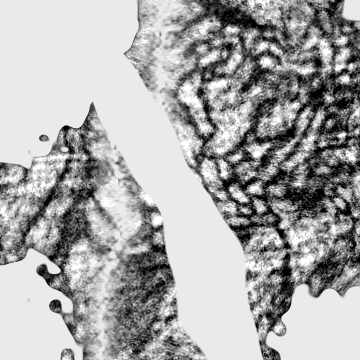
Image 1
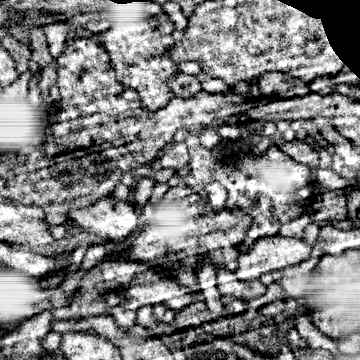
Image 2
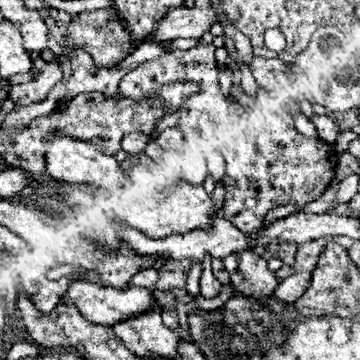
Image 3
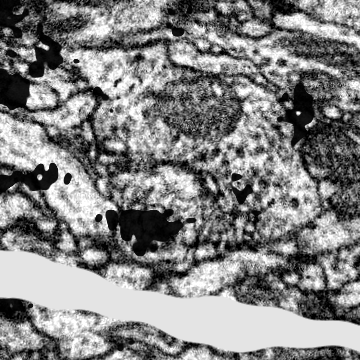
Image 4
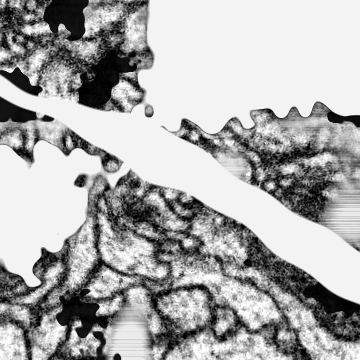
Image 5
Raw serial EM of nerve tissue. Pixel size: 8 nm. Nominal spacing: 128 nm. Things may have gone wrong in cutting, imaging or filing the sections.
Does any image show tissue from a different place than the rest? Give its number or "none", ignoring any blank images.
none

